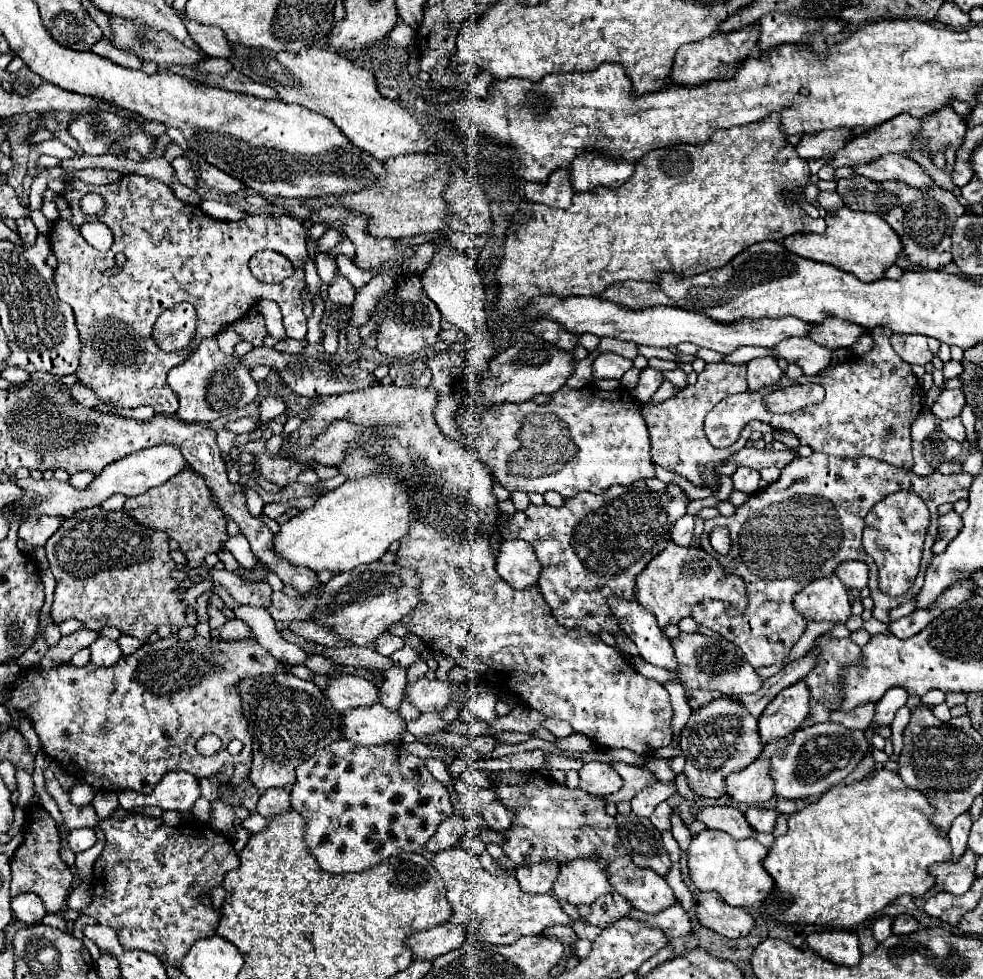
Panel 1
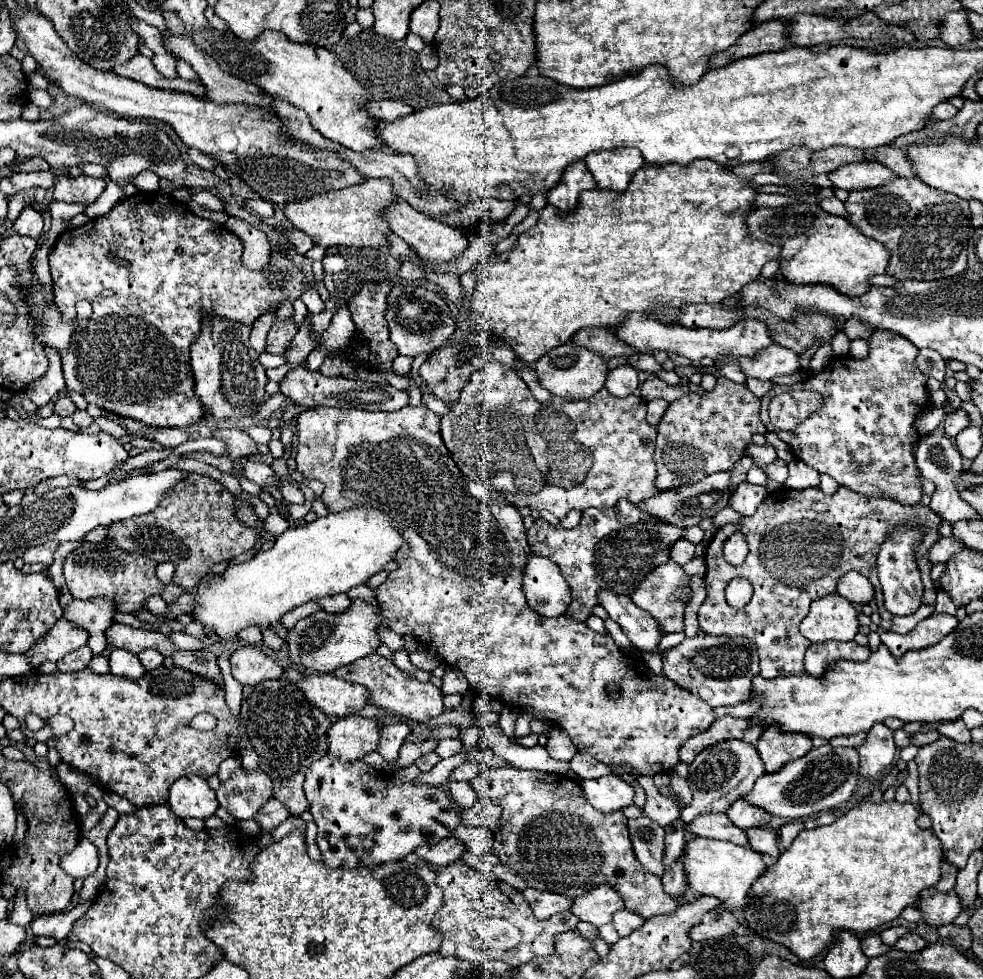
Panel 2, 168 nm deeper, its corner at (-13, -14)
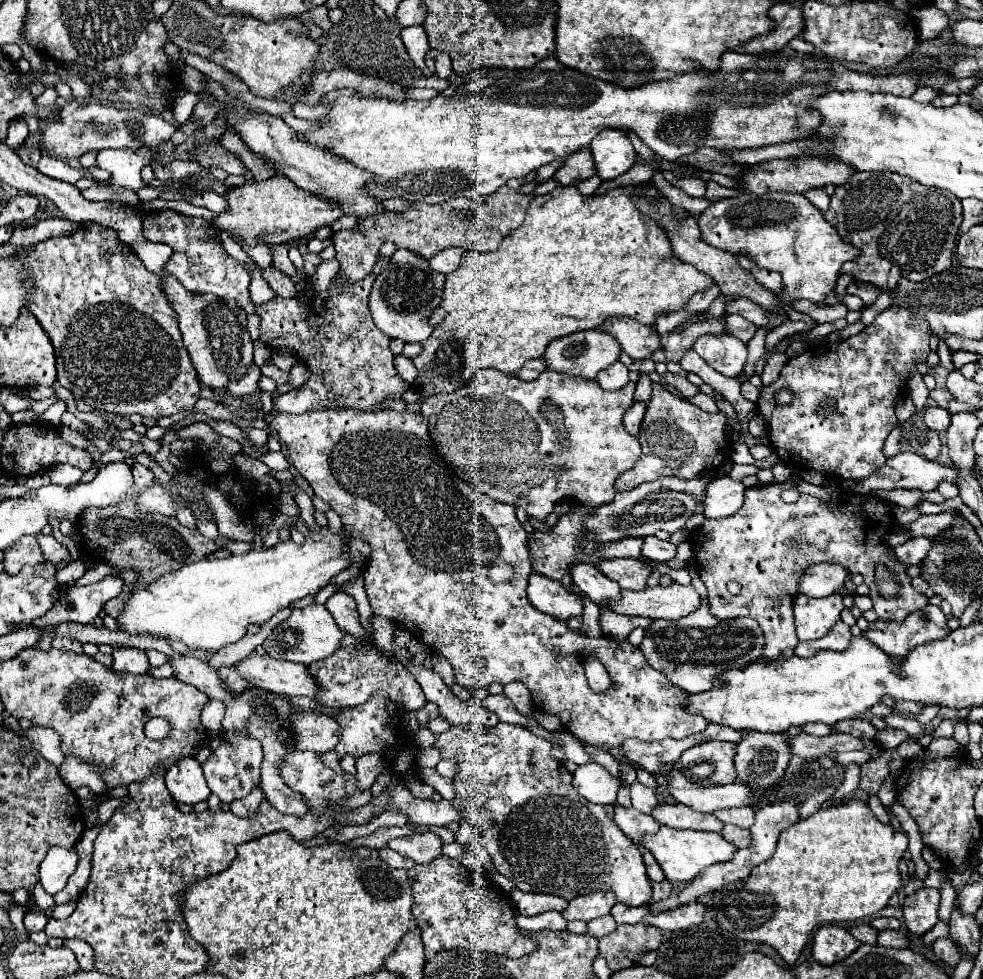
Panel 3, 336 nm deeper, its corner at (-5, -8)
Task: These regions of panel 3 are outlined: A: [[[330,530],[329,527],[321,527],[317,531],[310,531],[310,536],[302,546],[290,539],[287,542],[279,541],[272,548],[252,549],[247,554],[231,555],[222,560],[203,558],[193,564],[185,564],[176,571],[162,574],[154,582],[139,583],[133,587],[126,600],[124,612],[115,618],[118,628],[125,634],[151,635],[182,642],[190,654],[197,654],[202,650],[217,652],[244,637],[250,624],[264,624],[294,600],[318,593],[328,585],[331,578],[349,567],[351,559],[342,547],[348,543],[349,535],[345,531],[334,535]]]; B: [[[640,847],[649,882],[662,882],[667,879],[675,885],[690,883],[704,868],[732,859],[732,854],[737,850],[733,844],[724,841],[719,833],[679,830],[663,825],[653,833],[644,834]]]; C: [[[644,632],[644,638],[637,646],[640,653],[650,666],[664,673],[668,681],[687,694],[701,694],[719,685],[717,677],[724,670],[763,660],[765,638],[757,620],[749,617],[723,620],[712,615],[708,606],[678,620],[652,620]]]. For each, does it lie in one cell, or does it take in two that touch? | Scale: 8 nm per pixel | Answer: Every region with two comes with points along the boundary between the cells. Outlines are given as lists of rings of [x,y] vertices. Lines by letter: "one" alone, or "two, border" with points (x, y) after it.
A: one
B: two, border (642, 849), (645, 848), (655, 859), (665, 878)
C: one

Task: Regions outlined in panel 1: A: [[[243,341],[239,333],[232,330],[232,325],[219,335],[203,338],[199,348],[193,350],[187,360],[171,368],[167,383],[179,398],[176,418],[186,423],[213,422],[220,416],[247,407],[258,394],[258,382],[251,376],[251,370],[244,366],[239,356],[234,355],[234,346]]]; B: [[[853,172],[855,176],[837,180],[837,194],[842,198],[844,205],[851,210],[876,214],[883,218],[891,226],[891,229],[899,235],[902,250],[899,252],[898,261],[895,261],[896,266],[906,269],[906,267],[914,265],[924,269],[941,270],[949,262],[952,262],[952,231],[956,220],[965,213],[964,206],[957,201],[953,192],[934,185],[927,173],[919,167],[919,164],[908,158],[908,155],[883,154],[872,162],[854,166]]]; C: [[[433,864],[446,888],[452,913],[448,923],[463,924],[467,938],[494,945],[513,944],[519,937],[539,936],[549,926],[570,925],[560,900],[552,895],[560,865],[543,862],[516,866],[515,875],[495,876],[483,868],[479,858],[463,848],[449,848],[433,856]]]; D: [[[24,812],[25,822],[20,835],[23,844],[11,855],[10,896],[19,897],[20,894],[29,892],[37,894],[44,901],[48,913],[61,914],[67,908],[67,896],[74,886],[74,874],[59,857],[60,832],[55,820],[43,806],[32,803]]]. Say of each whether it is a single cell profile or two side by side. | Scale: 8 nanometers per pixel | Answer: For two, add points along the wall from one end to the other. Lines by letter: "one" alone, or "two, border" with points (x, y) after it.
A: two, border (216, 337), (218, 347), (227, 355), (233, 355)
B: two, border (855, 175), (863, 175), (876, 181), (899, 179), (915, 187), (933, 185)
C: two, border (515, 874), (515, 879), (522, 891), (531, 894), (551, 893)
D: one

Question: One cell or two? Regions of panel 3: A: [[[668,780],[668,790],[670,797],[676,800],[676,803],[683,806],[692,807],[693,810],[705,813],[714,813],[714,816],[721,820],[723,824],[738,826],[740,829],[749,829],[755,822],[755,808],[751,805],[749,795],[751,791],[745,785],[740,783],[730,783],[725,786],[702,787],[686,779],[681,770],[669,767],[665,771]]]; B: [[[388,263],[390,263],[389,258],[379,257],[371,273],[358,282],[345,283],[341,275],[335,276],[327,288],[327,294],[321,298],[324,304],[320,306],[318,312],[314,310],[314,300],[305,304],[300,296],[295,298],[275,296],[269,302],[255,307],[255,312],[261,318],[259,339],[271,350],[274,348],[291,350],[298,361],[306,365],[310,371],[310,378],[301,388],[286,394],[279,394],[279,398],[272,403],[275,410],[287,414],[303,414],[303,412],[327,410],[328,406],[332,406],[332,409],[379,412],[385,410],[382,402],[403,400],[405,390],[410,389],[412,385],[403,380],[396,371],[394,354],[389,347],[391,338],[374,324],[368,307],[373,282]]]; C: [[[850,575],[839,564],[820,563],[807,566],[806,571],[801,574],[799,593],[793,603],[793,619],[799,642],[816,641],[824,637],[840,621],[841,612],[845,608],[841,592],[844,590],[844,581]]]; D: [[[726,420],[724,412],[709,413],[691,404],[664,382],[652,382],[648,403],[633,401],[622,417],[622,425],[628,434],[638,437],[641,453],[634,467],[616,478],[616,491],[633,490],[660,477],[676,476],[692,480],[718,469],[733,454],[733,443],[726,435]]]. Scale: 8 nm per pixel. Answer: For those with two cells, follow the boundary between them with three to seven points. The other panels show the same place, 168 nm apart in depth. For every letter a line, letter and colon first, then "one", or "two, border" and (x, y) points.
A: two, border (751, 806), (743, 805), (720, 808), (713, 812)
B: one
C: two, border (840, 592), (832, 592), (822, 597), (810, 597), (799, 593)
D: two, border (647, 403), (639, 426), (638, 436)

